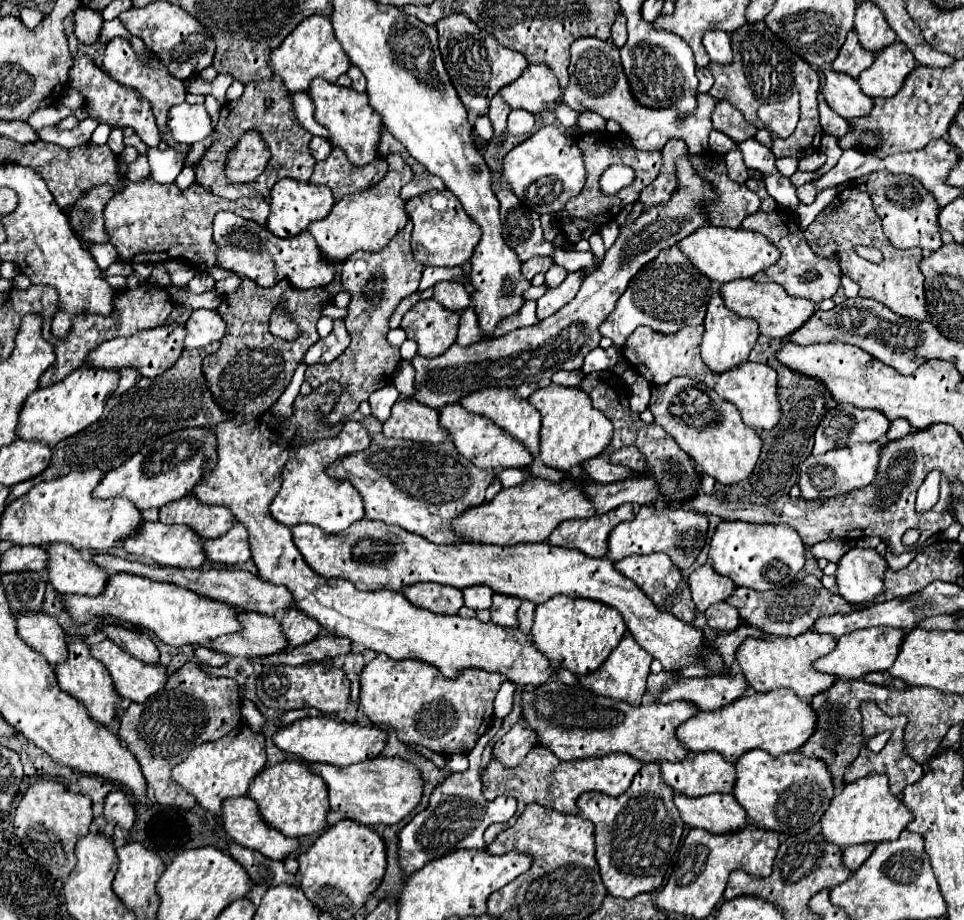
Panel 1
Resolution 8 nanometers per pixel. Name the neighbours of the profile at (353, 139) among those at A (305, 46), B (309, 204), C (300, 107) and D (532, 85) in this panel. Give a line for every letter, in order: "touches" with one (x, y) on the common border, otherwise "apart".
A: touches (320, 78)
B: apart
C: touches (314, 114)
D: apart

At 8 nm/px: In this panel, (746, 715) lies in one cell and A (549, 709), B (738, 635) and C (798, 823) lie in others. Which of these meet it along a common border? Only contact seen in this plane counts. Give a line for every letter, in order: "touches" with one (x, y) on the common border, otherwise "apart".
A: touches (678, 727)
B: apart
C: touches (765, 751)

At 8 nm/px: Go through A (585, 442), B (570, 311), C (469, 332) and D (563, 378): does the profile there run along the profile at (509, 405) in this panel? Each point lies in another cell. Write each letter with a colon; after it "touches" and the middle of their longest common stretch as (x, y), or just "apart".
A: touches (540, 423)
B: touches (485, 388)
C: apart
D: apart

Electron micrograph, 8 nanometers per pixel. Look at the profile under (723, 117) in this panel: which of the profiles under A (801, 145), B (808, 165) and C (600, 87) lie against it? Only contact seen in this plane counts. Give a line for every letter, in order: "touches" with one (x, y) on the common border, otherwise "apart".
A: touches (740, 112)
B: apart
C: touches (711, 114)

